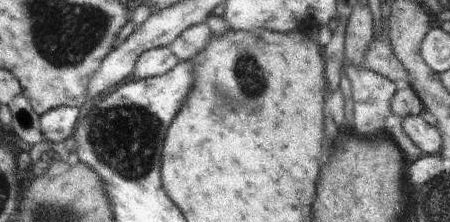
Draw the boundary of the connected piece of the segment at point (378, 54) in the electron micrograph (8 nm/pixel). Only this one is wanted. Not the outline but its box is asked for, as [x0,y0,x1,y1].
[363,25,410,83]

